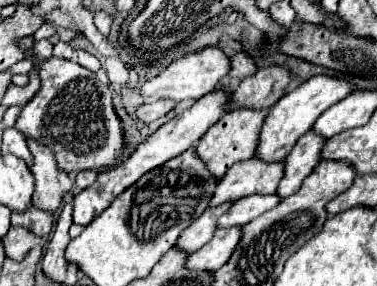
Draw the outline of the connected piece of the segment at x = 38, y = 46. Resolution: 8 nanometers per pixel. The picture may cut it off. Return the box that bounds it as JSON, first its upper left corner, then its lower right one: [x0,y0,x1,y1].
[33,38,53,60]

